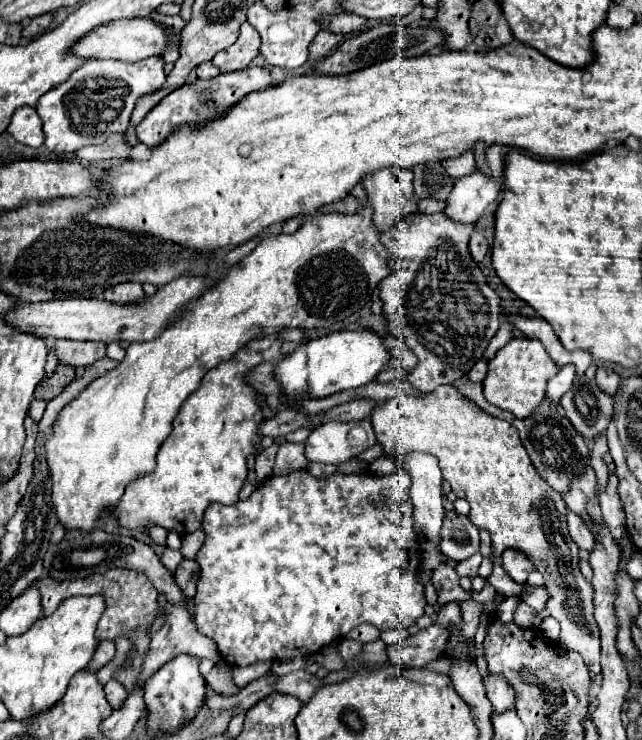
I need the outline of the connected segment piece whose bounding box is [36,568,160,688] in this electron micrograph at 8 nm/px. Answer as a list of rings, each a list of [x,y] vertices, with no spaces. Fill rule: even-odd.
[[[112,568],[104,574],[92,574],[86,578],[78,578],[78,580],[52,580],[52,578],[40,578],[36,582],[36,588],[40,592],[42,598],[42,614],[50,616],[54,614],[54,610],[60,606],[62,600],[70,598],[70,596],[94,596],[100,594],[106,602],[106,610],[102,614],[102,620],[98,624],[96,630],[96,640],[98,644],[104,640],[116,640],[118,636],[126,638],[132,642],[128,658],[118,666],[118,670],[114,672],[114,678],[124,686],[124,688],[132,688],[132,684],[136,684],[136,676],[140,676],[140,668],[144,664],[144,656],[148,654],[148,644],[150,644],[150,626],[156,620],[156,616],[160,614],[160,606],[158,606],[158,592],[154,588],[154,584],[140,572],[136,570],[126,570],[126,568]]]

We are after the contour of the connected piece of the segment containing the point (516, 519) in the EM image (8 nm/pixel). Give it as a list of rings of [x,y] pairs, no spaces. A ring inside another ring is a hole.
[[[440,386],[436,392],[422,398],[398,396],[386,400],[370,418],[384,454],[406,448],[424,450],[440,460],[442,478],[450,482],[458,498],[470,504],[472,524],[486,528],[492,536],[495,559],[493,571],[487,578],[489,584],[505,596],[517,595],[521,585],[506,574],[501,555],[512,548],[532,560],[534,570],[544,576],[544,588],[548,590],[546,610],[560,622],[562,642],[570,650],[580,652],[590,674],[600,674],[600,632],[594,622],[594,592],[578,568],[578,546],[568,536],[566,504],[532,468],[516,436],[516,428],[480,410],[454,386]]]

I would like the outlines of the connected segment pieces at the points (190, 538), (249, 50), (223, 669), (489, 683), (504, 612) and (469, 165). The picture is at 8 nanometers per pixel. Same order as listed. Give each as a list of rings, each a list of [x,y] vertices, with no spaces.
[[[202,530],[184,536],[184,538],[182,538],[182,550],[180,550],[182,556],[184,556],[184,558],[196,558],[202,542],[204,542],[204,532],[202,532]]]
[[[248,22],[242,24],[238,40],[226,50],[218,52],[212,62],[220,68],[220,72],[234,72],[246,68],[260,54],[260,34]]]
[[[218,660],[216,666],[208,672],[206,684],[208,684],[214,692],[218,692],[218,694],[230,696],[230,694],[236,694],[236,692],[238,692],[238,686],[236,686],[234,680],[232,680],[232,668],[230,668],[228,664],[224,664],[224,660]]]
[[[486,674],[484,678],[484,686],[486,686],[486,696],[494,706],[494,712],[504,712],[508,708],[514,706],[514,688],[508,684],[508,680],[504,680],[504,676],[496,676],[496,674]]]
[[[516,596],[506,598],[506,600],[496,608],[496,620],[500,620],[502,624],[512,622],[512,616],[514,616],[514,608],[516,608],[516,604],[518,604],[518,598],[516,598]]]
[[[464,152],[452,160],[444,160],[442,162],[444,170],[448,172],[448,176],[454,176],[454,178],[462,178],[470,172],[474,172],[476,164],[474,164],[474,154],[472,152]]]

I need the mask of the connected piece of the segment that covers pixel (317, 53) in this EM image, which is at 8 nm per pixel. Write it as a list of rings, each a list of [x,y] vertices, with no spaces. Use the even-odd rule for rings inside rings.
[[[318,32],[316,34],[316,40],[312,40],[312,44],[308,46],[308,60],[318,60],[318,58],[324,58],[328,56],[336,44],[340,44],[344,38],[342,34],[332,34],[332,32]]]

